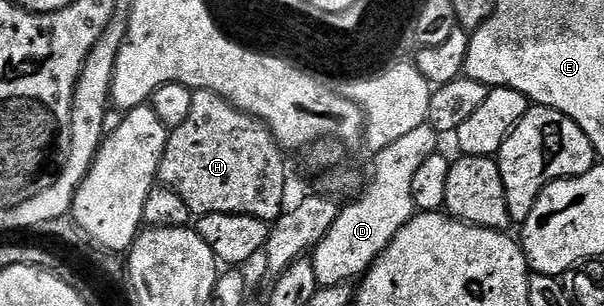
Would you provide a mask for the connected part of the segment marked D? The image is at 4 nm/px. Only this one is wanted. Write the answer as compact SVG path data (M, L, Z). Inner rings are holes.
M428 124L411 129L404 137L399 137L393 144L374 155L375 171L371 174L371 183L363 190L363 195L356 202L344 205L339 211L333 228L315 245L310 255L313 272L317 272L320 287L341 286L354 280L362 279L367 269L375 263L393 236L409 224L417 211L413 204L413 179L421 164L429 160L439 149L441 135Z

